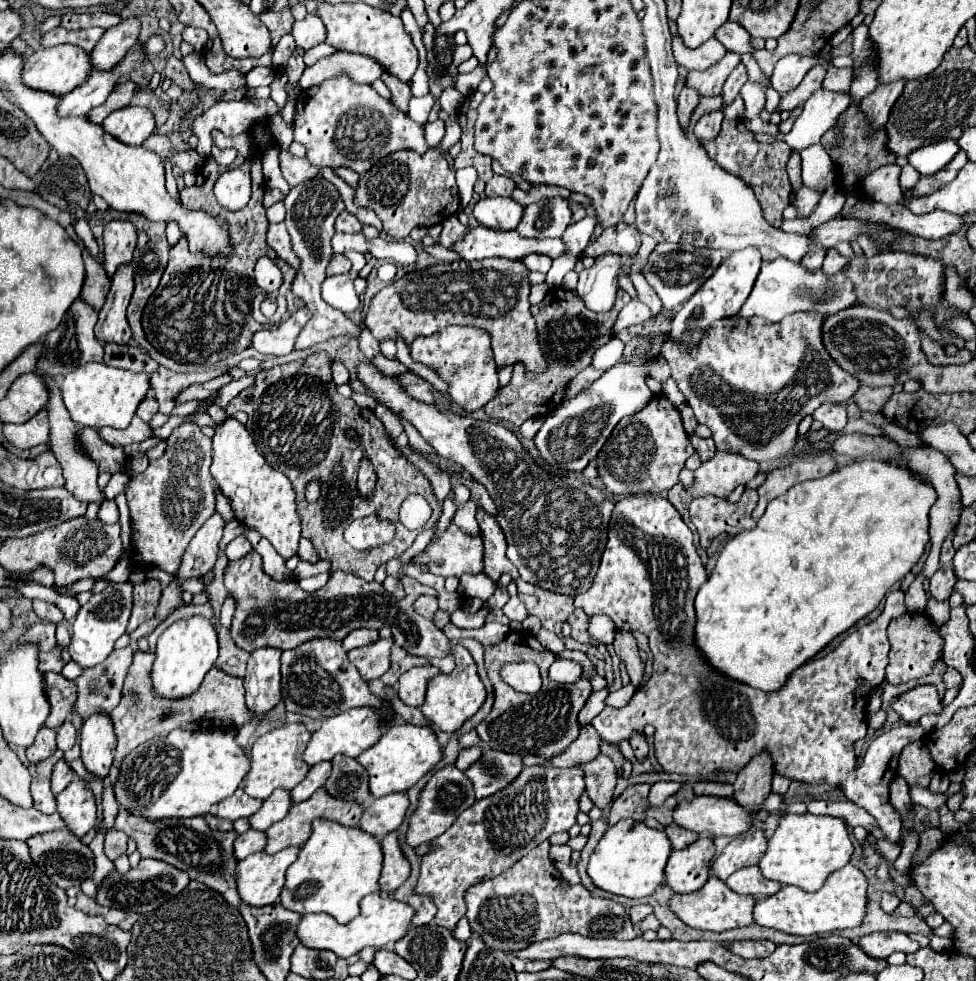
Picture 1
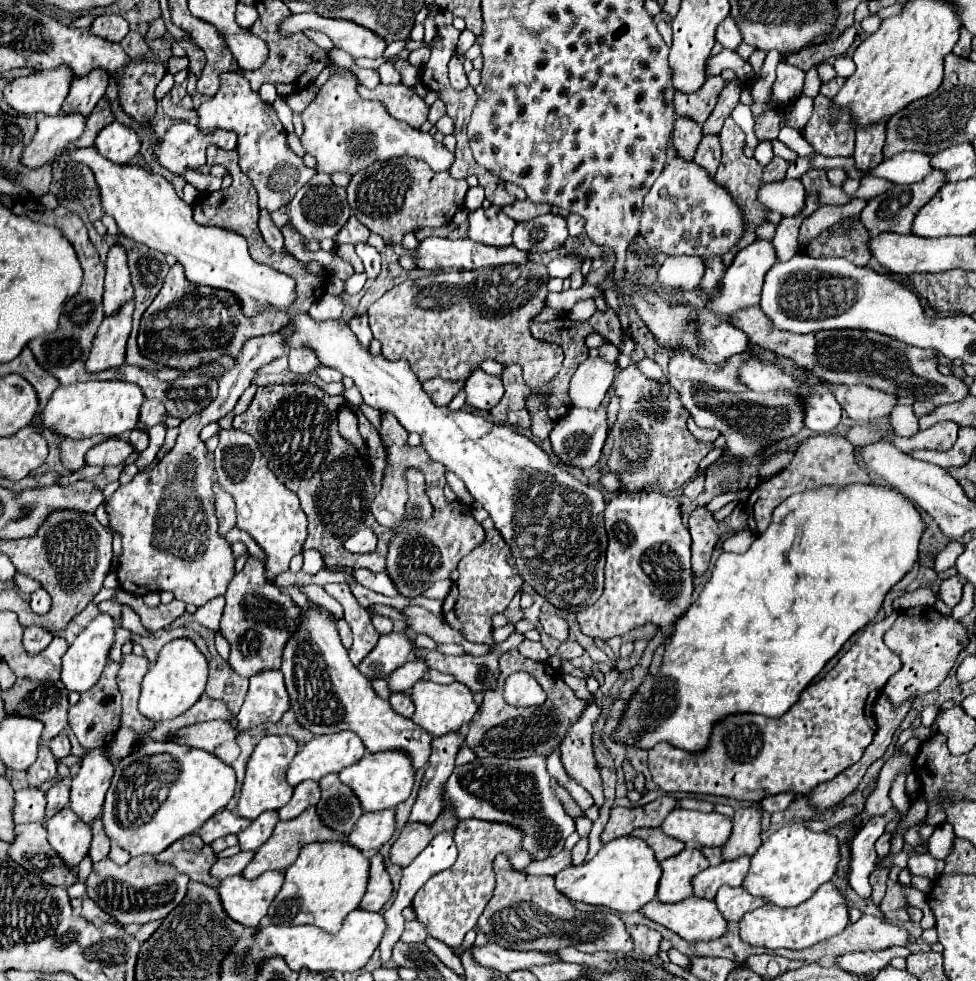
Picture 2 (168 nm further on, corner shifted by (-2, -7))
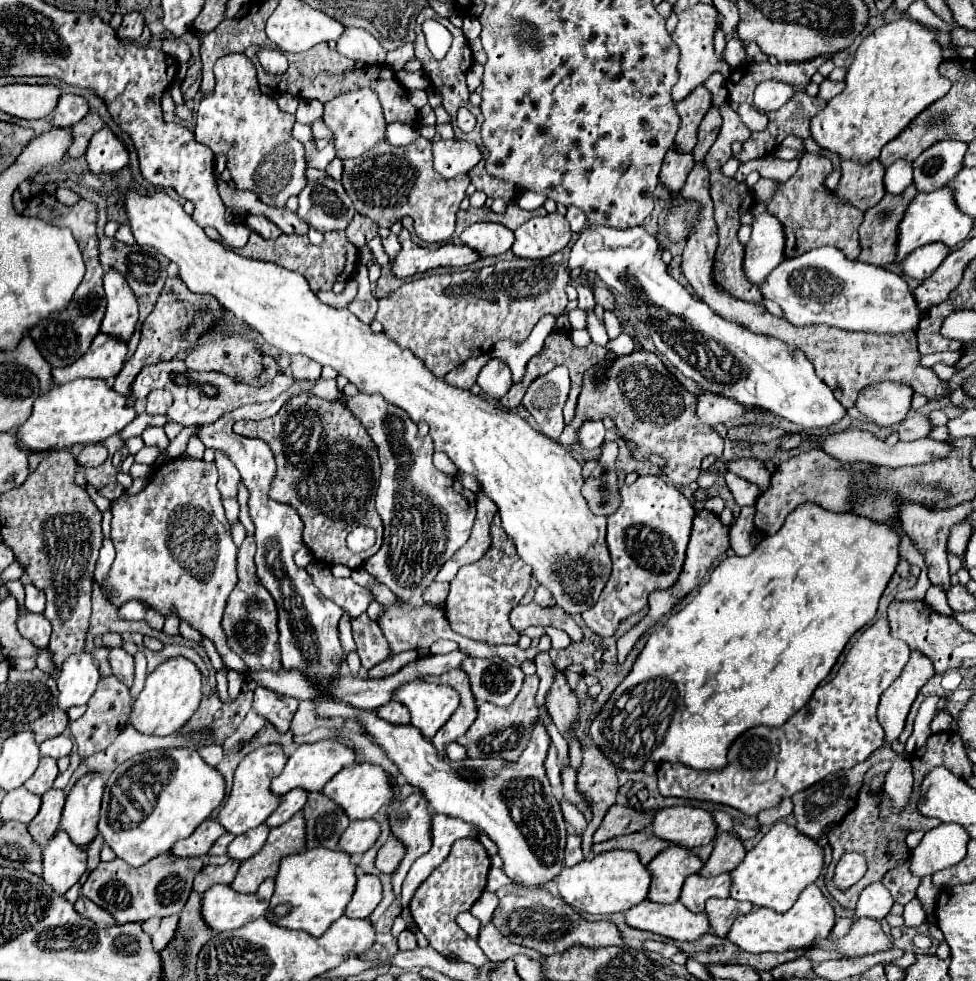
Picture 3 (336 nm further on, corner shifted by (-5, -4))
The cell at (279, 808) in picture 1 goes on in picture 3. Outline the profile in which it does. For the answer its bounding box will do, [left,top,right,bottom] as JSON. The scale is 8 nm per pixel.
[226,825,270,861]

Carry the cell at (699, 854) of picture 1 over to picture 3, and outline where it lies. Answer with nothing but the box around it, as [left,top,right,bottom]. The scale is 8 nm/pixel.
[646,845,702,903]

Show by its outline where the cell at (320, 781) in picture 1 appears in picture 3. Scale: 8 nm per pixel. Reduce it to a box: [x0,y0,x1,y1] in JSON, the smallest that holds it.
[266,789,308,829]

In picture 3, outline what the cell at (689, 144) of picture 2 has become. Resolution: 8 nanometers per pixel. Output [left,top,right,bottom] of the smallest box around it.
[658,149,694,193]

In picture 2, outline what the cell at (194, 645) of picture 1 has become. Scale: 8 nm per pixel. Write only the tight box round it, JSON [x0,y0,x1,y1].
[139,638,209,722]

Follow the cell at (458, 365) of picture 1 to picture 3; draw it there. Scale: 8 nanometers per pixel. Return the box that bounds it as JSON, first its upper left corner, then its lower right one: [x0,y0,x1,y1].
[478,359,512,399]

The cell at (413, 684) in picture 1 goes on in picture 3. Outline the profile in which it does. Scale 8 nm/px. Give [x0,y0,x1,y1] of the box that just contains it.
[378,701,410,725]

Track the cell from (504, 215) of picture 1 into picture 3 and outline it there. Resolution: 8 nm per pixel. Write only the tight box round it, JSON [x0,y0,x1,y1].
[460,223,514,257]

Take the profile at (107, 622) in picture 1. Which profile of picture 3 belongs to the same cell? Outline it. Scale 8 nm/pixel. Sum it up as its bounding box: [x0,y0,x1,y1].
[56,653,98,711]

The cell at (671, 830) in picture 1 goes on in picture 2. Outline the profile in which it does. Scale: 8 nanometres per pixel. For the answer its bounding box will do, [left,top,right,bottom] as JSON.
[633,828,685,860]

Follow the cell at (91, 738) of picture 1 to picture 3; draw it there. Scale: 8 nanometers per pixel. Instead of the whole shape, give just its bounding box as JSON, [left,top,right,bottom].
[60,773,104,849]

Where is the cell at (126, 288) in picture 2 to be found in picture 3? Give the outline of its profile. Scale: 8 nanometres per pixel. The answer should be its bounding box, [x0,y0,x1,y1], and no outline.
[100,269,138,343]

